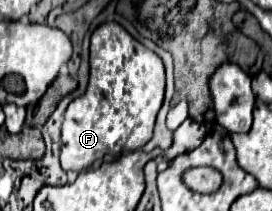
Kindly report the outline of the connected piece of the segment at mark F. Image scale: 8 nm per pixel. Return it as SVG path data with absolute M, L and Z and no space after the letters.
M117 22L101 24L90 39L89 86L65 110L61 166L85 170L105 154L143 148L151 136L157 112L163 104L165 68L161 58L139 44Z

